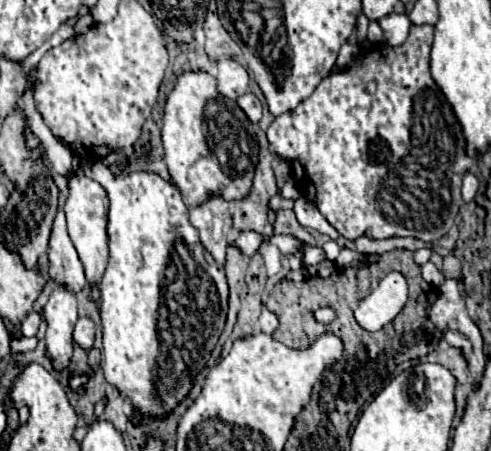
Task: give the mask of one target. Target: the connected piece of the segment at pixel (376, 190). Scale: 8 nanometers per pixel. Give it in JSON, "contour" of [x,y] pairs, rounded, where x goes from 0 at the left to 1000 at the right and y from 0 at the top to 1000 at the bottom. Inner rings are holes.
{"contour":[[[837,58],[833,84],[817,102],[772,102],[747,120],[739,120],[715,151],[670,164],[658,173],[658,182],[642,195],[633,217],[621,217],[601,244],[580,248],[568,257],[568,266],[556,266],[556,275],[544,284],[544,306],[552,319],[552,333],[580,350],[597,368],[597,386],[605,399],[605,412],[625,430],[625,439],[650,461],[650,470],[666,483],[682,510],[711,528],[723,532],[731,523],[752,523],[752,528],[796,528],[796,523],[837,523],[862,537],[890,537],[902,528],[914,506],[927,497],[927,479],[939,457],[939,417],[935,404],[943,386],[963,368],[963,350],[951,350],[947,324],[943,324],[943,302],[935,288],[935,271],[927,271],[927,253],[919,253],[919,235],[910,235],[910,222],[902,208],[894,208],[894,195],[886,191],[886,177],[878,173],[874,160],[874,115],[882,98],[882,58]],[[764,186],[764,200],[752,204],[747,191]]]}

